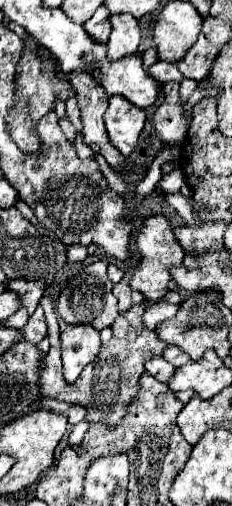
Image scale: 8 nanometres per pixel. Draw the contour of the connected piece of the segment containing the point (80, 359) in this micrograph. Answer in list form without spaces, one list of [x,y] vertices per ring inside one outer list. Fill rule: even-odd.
[[[61,322],[61,358],[65,380],[75,382],[81,370],[95,360],[99,348],[99,332],[93,326],[71,326]]]

